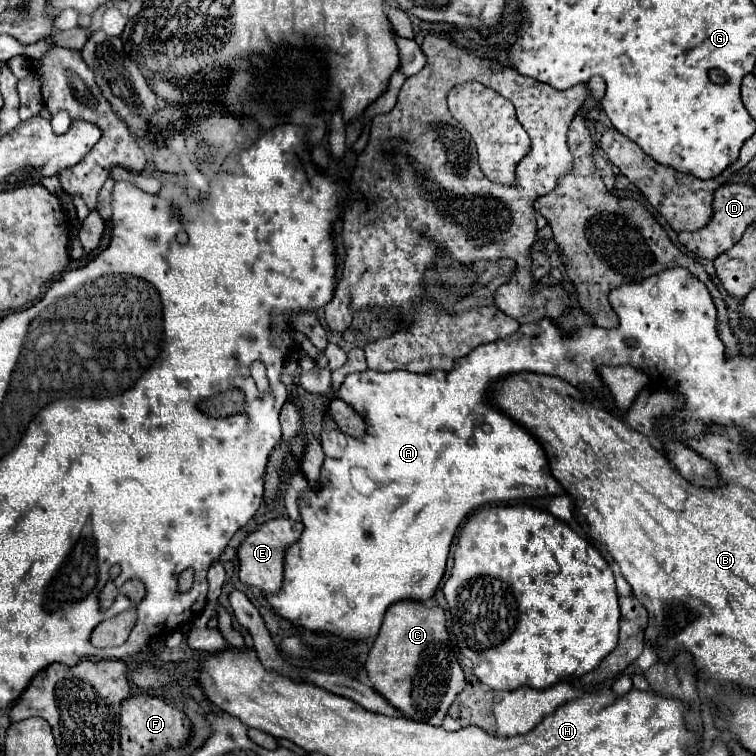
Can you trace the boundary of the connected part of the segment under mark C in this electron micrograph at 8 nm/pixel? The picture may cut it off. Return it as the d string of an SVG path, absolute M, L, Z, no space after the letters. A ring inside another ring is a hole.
M404 599L404 601L398 601L388 607L380 633L368 653L364 667L368 671L368 679L370 679L372 687L378 693L382 693L392 705L396 705L404 713L404 717L414 719L414 721L428 721L432 725L442 725L442 719L444 719L448 707L452 705L456 695L466 685L462 667L458 665L458 659L450 645L444 609L438 605L428 607L426 603L412 601L412 599Z

